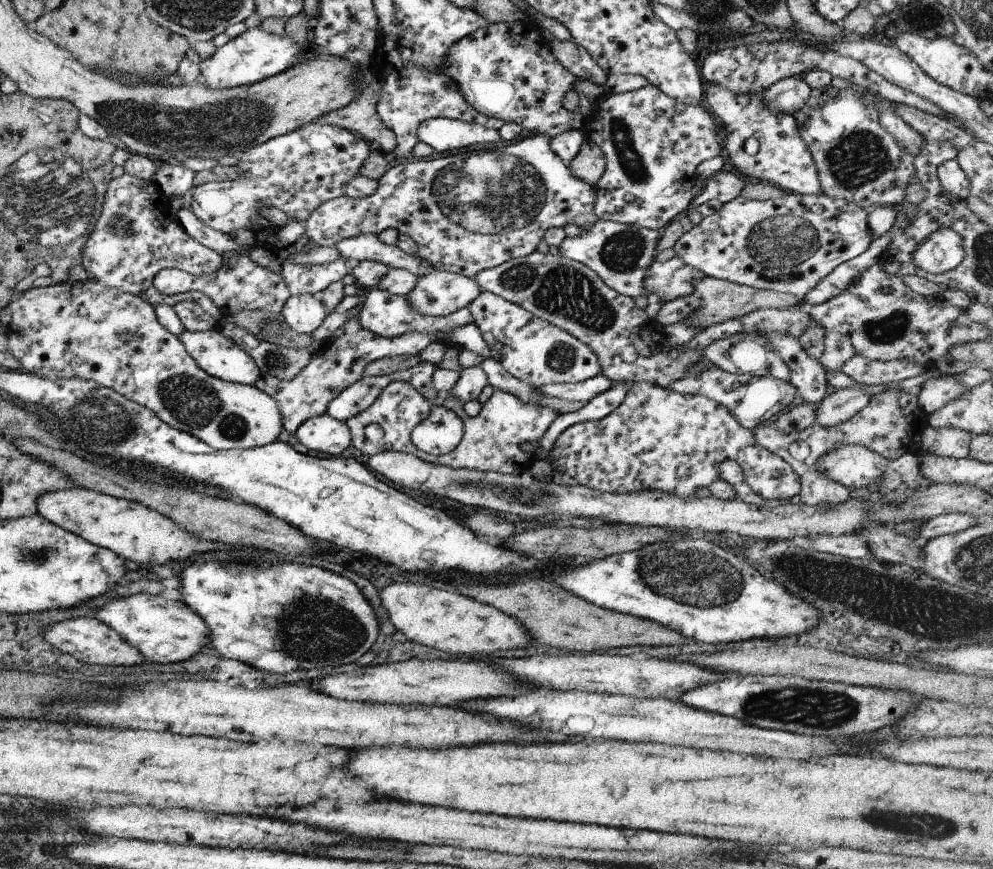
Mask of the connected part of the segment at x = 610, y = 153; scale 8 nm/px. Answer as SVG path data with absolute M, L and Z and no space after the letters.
M650 83L648 86L644 86L637 90L624 92L620 94L608 93L604 100L600 100L594 104L594 114L598 116L584 116L581 132L585 140L594 142L600 150L602 150L606 158L606 168L602 178L595 184L596 190L596 204L594 204L594 214L598 216L598 219L604 221L614 221L620 223L626 223L630 225L636 225L640 227L646 227L655 231L663 231L665 226L668 225L673 218L676 218L680 213L686 213L688 206L691 204L692 192L690 192L691 186L694 186L693 180L697 178L697 168L701 162L706 159L716 158L719 156L723 147L721 142L718 142L718 132L716 132L716 122L712 119L710 113L708 113L702 106L686 106L670 96L666 96L660 88L652 86Z

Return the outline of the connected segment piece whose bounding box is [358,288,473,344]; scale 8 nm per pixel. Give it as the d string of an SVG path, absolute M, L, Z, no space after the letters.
M378 288L371 289L364 292L365 299L364 304L360 306L358 313L358 320L360 320L360 326L365 331L374 332L380 336L386 338L392 338L395 336L402 336L402 334L418 333L418 334L436 334L438 340L436 342L445 342L446 336L452 334L456 328L460 326L466 326L473 322L472 314L468 307L461 308L458 312L453 312L448 316L433 317L424 314L419 314L417 310L410 306L410 302L403 296L392 296L388 294L386 290L380 290Z

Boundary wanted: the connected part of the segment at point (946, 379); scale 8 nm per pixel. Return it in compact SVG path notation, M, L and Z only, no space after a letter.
M945 373L943 376L928 380L919 390L917 397L921 407L930 414L971 390L960 384L955 375Z

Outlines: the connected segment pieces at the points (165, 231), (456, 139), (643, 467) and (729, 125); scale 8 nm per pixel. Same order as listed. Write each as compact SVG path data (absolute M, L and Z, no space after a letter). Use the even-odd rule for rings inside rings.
M126 173L110 180L102 202L102 212L82 248L82 266L86 274L88 272L87 280L142 297L152 306L166 304L174 308L180 302L196 302L214 320L222 323L226 318L210 296L198 290L167 295L158 292L154 286L154 277L160 270L178 269L192 276L216 276L216 272L225 265L225 258L221 254L202 246L184 230L177 211L172 207L171 198L154 180L142 180Z
M435 118L418 127L418 140L434 148L436 153L450 152L476 144L500 142L499 131L461 120Z
M649 382L634 383L622 404L606 418L581 422L564 430L549 452L549 460L556 473L568 474L582 486L612 494L662 490L680 498L690 498L699 488L708 488L714 480L720 479L718 466L724 460L736 461L748 486L762 498L774 499L777 503L788 502L801 490L799 476L791 466L760 445L752 430L744 428L726 406L702 394L678 394Z
M718 84L707 85L706 100L708 100L708 106L712 110L711 114L714 114L715 118L718 118L726 128L724 149L726 149L736 171L746 178L756 177L762 182L771 182L785 192L804 195L819 195L822 193L813 156L798 132L793 115L784 114L784 112L770 112L764 106L762 94L734 94L734 92L730 92L730 90L726 90ZM754 137L759 143L759 150L757 154L750 155L744 150L744 142Z

